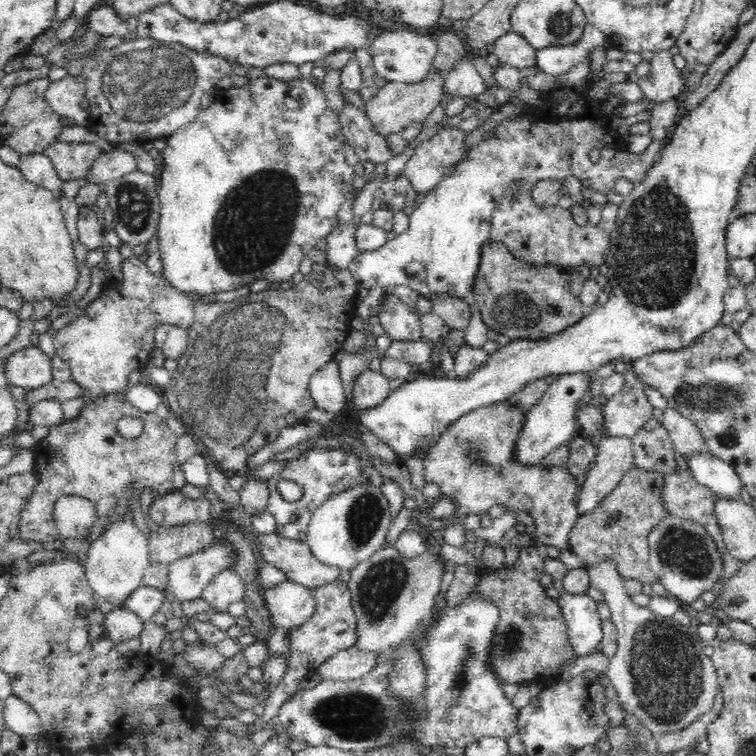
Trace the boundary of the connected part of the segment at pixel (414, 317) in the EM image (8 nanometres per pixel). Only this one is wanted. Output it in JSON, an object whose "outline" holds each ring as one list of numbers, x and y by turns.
{"outline":[[392,290,386,292,380,310,380,324,391,340,416,342,422,337,418,312,410,311,408,306,396,297]]}

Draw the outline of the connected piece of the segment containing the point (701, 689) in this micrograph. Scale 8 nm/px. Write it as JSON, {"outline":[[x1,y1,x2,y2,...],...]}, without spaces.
{"outline":[[603,561,601,565,586,567,590,584,604,594,604,600,611,610,612,622,618,634,618,651,609,658,605,676,617,692,617,700,622,708,634,714,643,722,644,728,656,736,682,730,690,723,712,710,714,698,718,694,719,680,713,660,704,654,704,643,699,638,695,626,686,626,675,619,654,614,650,607,640,607,632,602,624,589,624,578,619,576,614,561]]}

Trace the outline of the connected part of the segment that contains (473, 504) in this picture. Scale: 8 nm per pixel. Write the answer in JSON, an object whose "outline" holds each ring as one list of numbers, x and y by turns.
{"outline":[[509,402,495,403,482,409,474,410,466,414,462,419,454,422,451,428,442,436,441,440,424,453,423,465,425,480,428,483,436,483,441,495,452,499,456,506,455,519,448,523,444,531,444,542,463,547,467,540,464,536,464,518,470,514,482,515,488,513,490,508,497,505,508,507,510,511,524,511,531,515,536,525,536,534,545,545,555,546,558,550,569,548,570,532,574,528,574,522,580,518,577,508,577,498,581,490,581,483,576,475,567,467,542,467,536,465,524,465,516,461,514,448,519,440,519,433,525,426,527,412,517,408]]}

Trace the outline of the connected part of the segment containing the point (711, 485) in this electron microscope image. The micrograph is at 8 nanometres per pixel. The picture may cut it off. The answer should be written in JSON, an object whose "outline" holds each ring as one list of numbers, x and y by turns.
{"outline":[[694,452,692,456,686,456,686,460,696,481,710,489,714,496,732,501,741,498,742,490,745,490,744,483,732,465,710,452]]}

